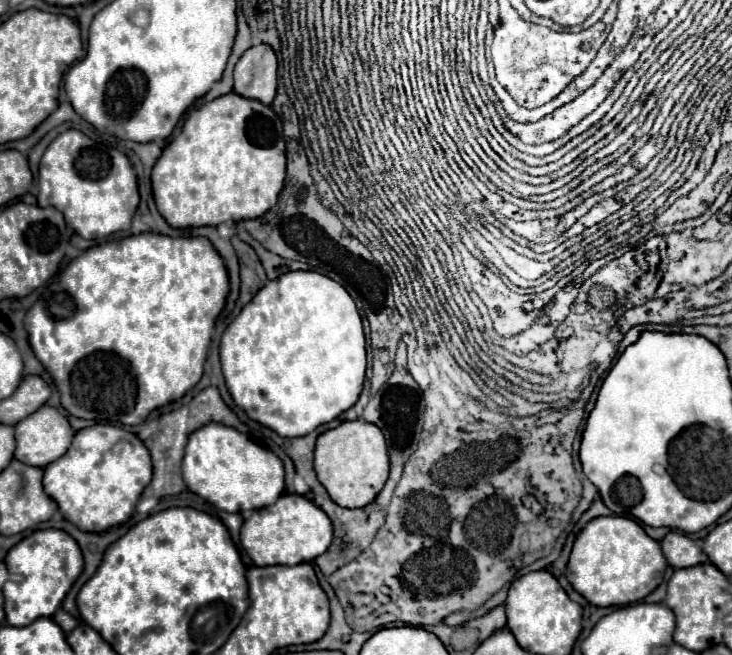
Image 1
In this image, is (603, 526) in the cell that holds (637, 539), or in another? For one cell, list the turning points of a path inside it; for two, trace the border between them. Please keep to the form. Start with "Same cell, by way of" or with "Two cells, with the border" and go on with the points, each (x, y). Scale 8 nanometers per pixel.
Same cell, by way of (611, 535)

